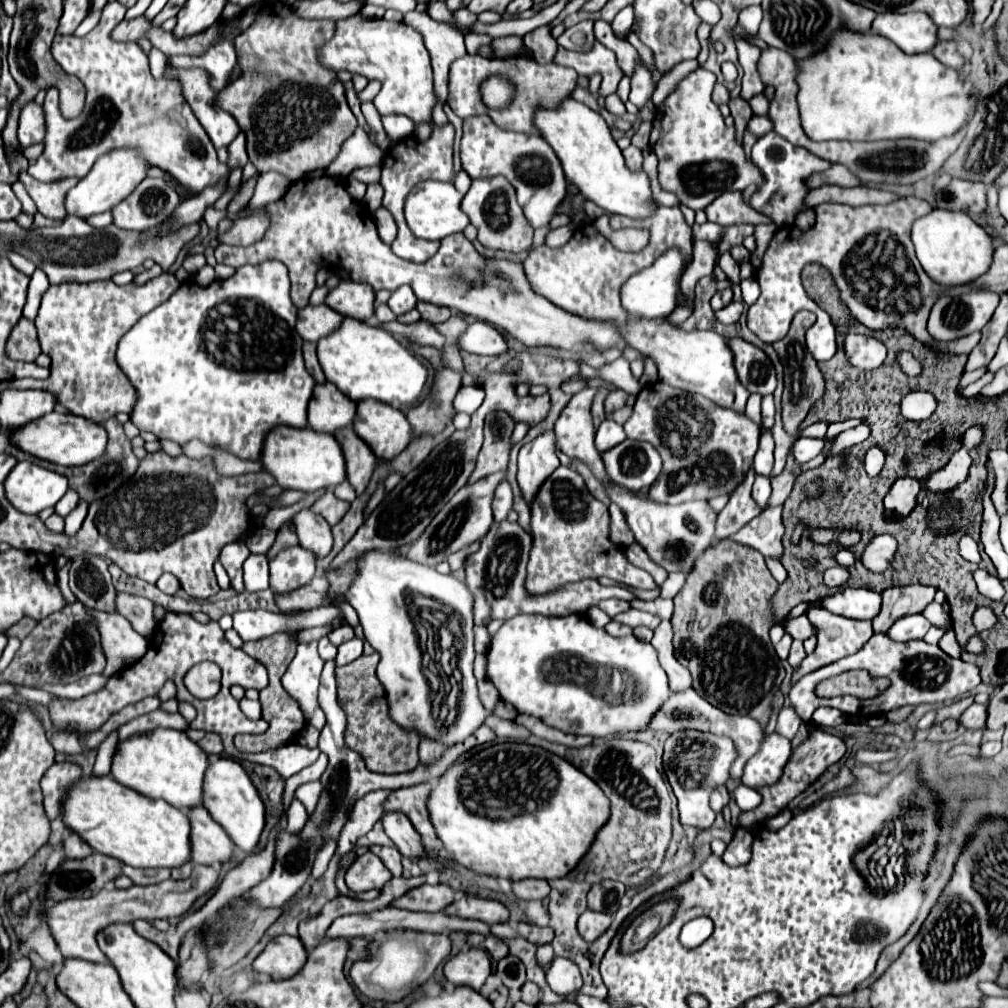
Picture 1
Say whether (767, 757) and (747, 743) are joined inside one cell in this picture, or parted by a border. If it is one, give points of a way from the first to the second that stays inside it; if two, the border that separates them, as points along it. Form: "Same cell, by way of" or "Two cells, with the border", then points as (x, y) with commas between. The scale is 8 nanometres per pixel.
Two cells, with the border (742, 782), (745, 765), (749, 759), (753, 758), (753, 755), (760, 751), (764, 741), (764, 734)

